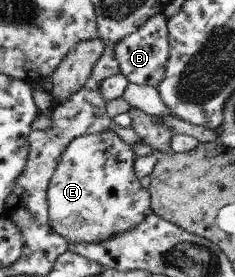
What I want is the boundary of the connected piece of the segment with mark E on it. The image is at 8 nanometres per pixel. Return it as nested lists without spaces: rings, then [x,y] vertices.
[[[110,127],[99,134],[81,135],[71,140],[59,155],[47,183],[47,222],[51,230],[68,243],[105,242],[115,234],[131,230],[151,214],[148,190],[141,187],[133,172],[134,157],[131,145],[125,144]]]

